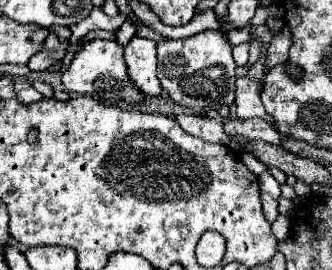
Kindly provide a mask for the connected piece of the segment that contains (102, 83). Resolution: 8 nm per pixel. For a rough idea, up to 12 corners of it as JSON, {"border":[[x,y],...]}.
{"border":[[91,40],[61,74],[71,94],[135,104],[123,48]]}

